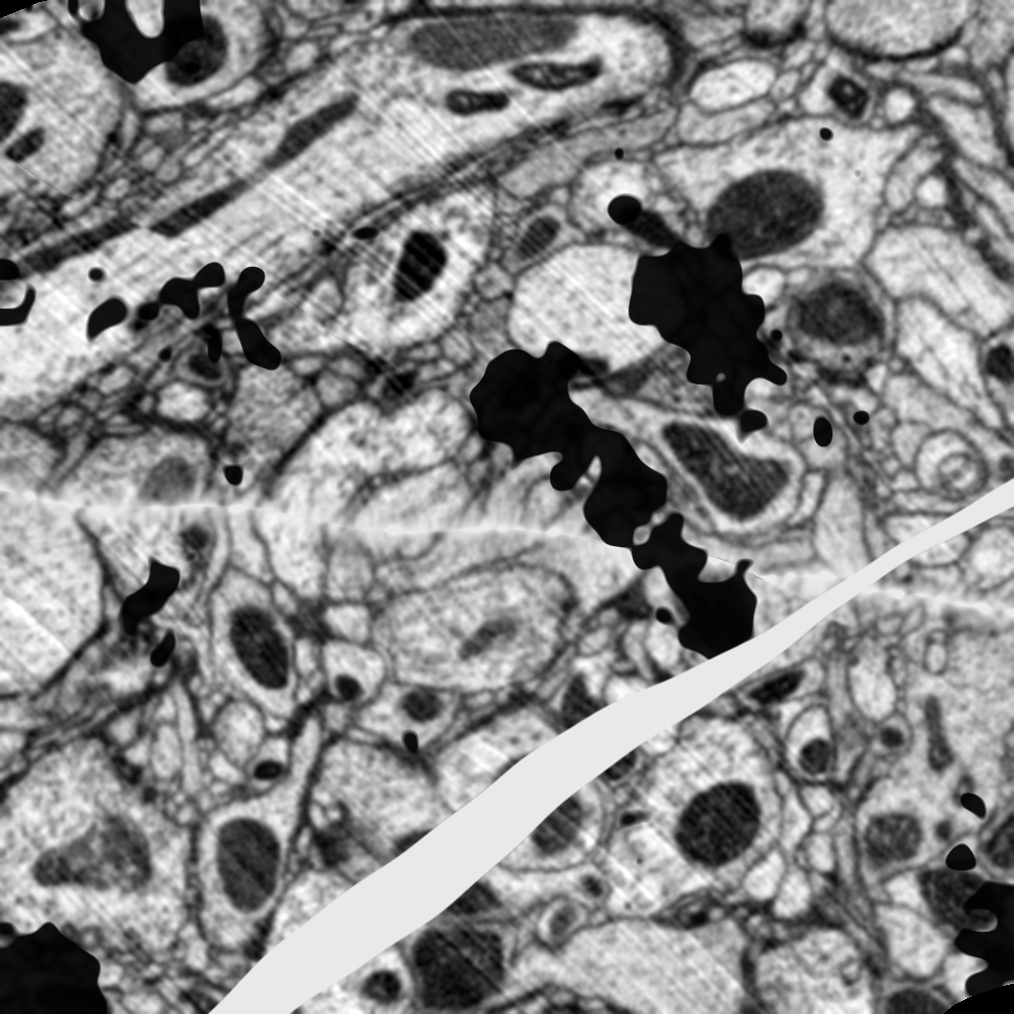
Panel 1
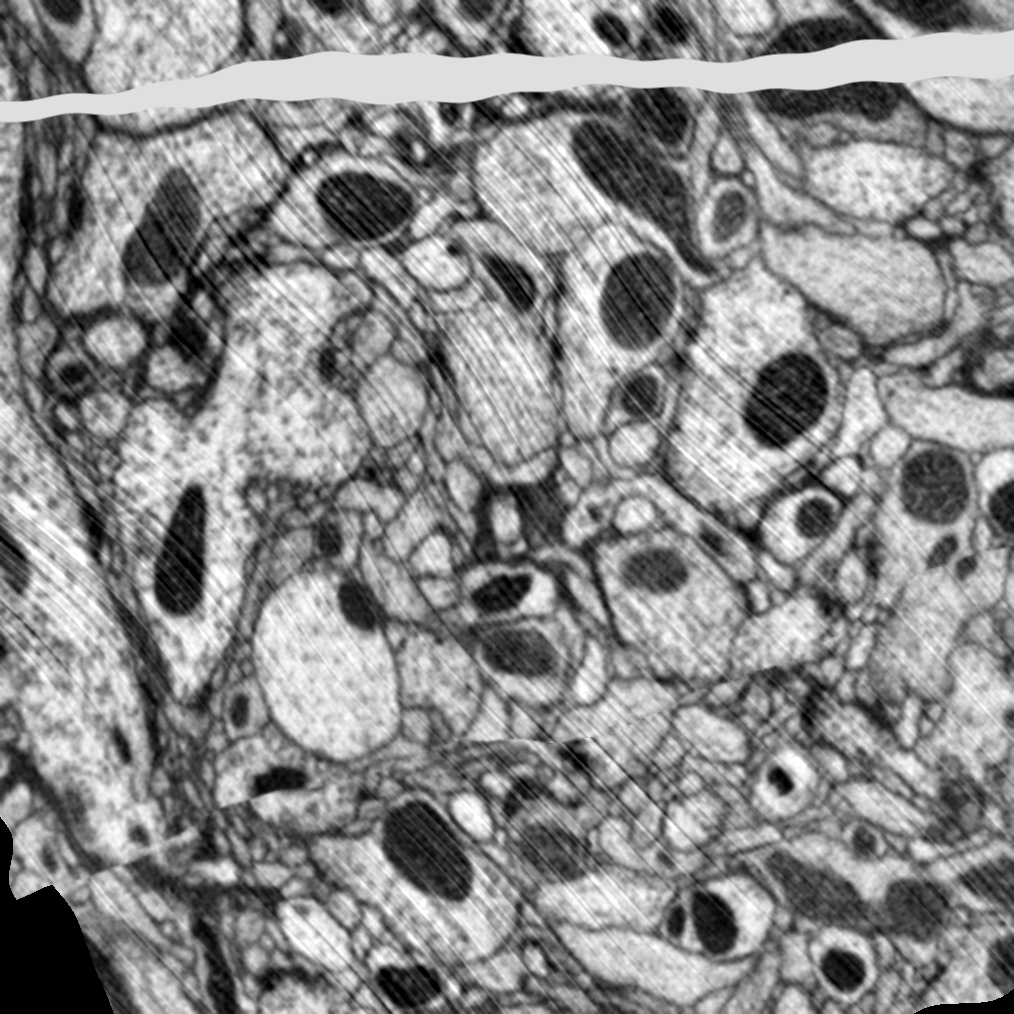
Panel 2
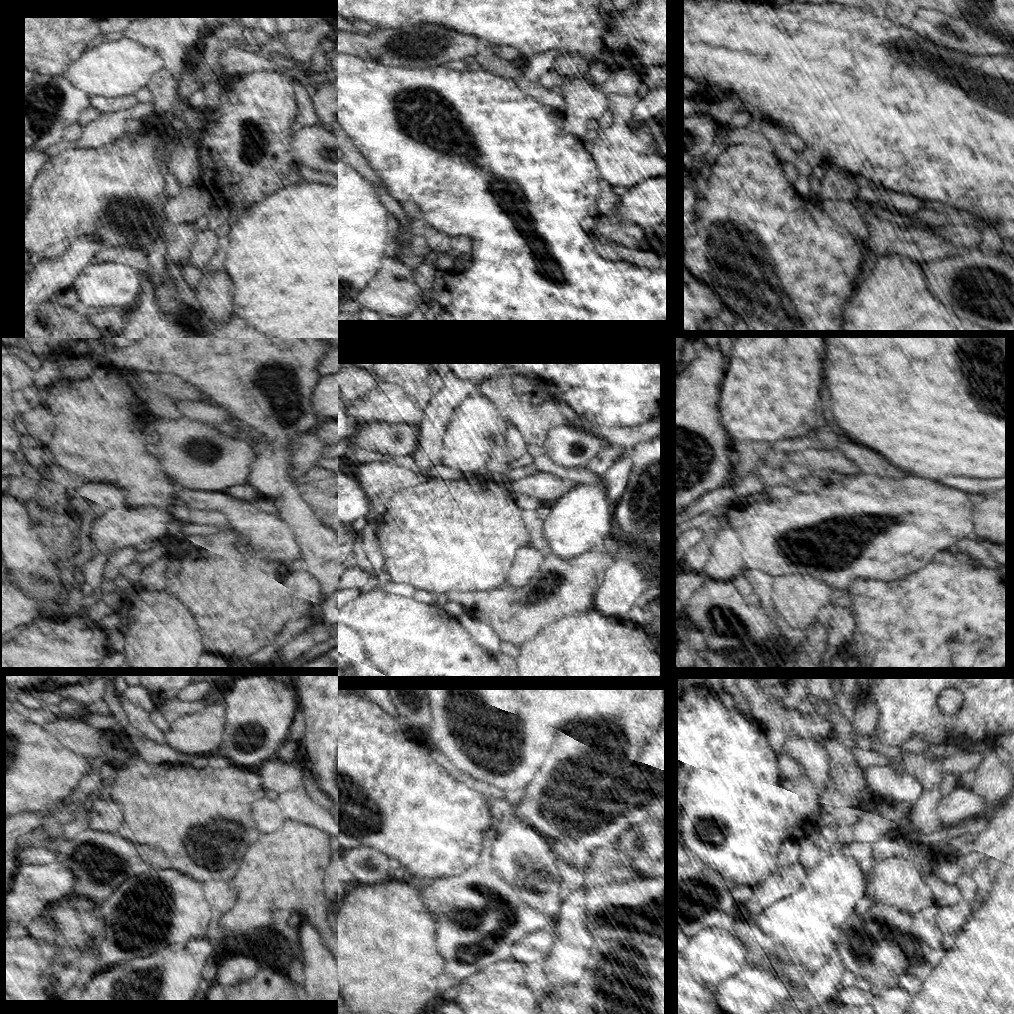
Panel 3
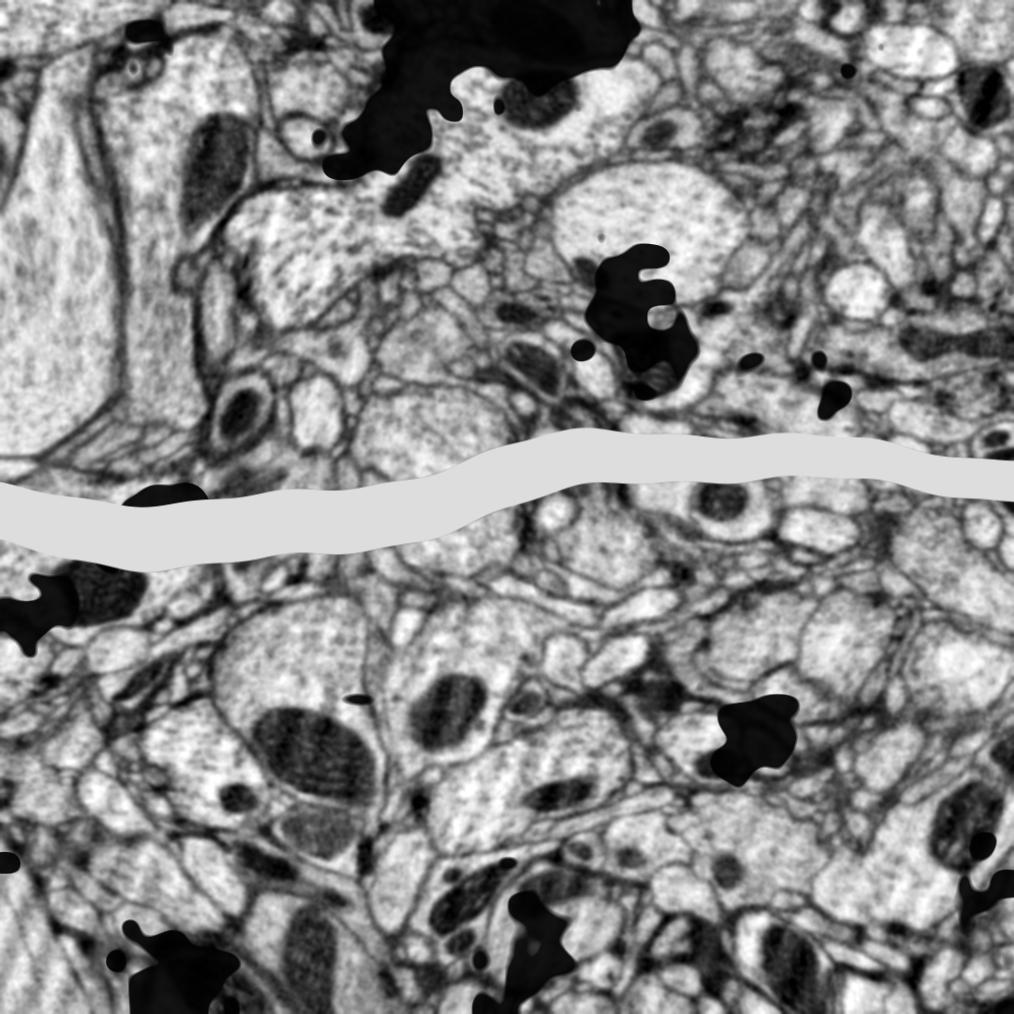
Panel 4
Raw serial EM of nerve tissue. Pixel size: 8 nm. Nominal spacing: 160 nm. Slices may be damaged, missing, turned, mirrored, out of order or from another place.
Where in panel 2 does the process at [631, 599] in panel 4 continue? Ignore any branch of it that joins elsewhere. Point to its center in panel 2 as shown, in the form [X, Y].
[587, 685]

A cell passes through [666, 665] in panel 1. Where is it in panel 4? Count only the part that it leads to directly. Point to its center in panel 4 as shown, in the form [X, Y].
[627, 653]

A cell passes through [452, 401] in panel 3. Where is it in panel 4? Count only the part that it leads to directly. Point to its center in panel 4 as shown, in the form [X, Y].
[471, 283]

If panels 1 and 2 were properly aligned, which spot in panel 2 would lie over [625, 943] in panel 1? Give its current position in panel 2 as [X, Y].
[807, 265]

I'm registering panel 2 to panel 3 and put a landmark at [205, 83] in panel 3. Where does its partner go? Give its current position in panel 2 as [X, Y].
[265, 850]

